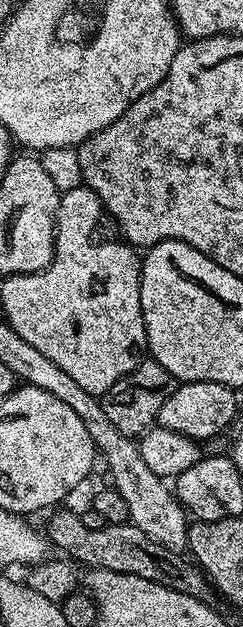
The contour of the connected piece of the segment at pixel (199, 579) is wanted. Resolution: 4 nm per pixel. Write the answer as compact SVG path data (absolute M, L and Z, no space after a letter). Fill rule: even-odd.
M74 511L51 513L46 527L46 536L53 549L61 548L65 557L71 558L77 565L86 564L87 569L102 571L116 571L122 574L134 574L138 578L146 578L158 582L167 588L173 588L193 596L195 600L209 599L210 585L204 569L197 566L191 559L171 552L160 544L156 544L138 526L131 522L127 524L105 524L102 530L89 530L82 526L79 515ZM73 556L73 557L70 557ZM185 558L185 560L183 560Z

